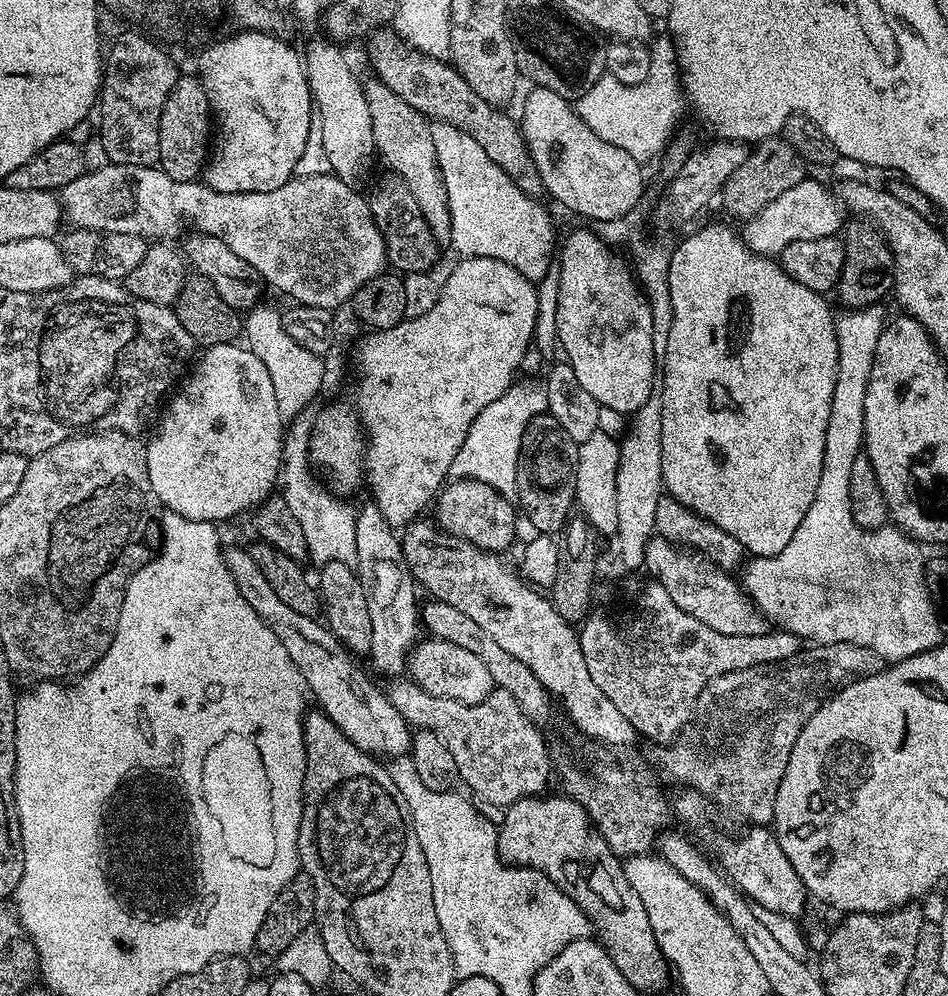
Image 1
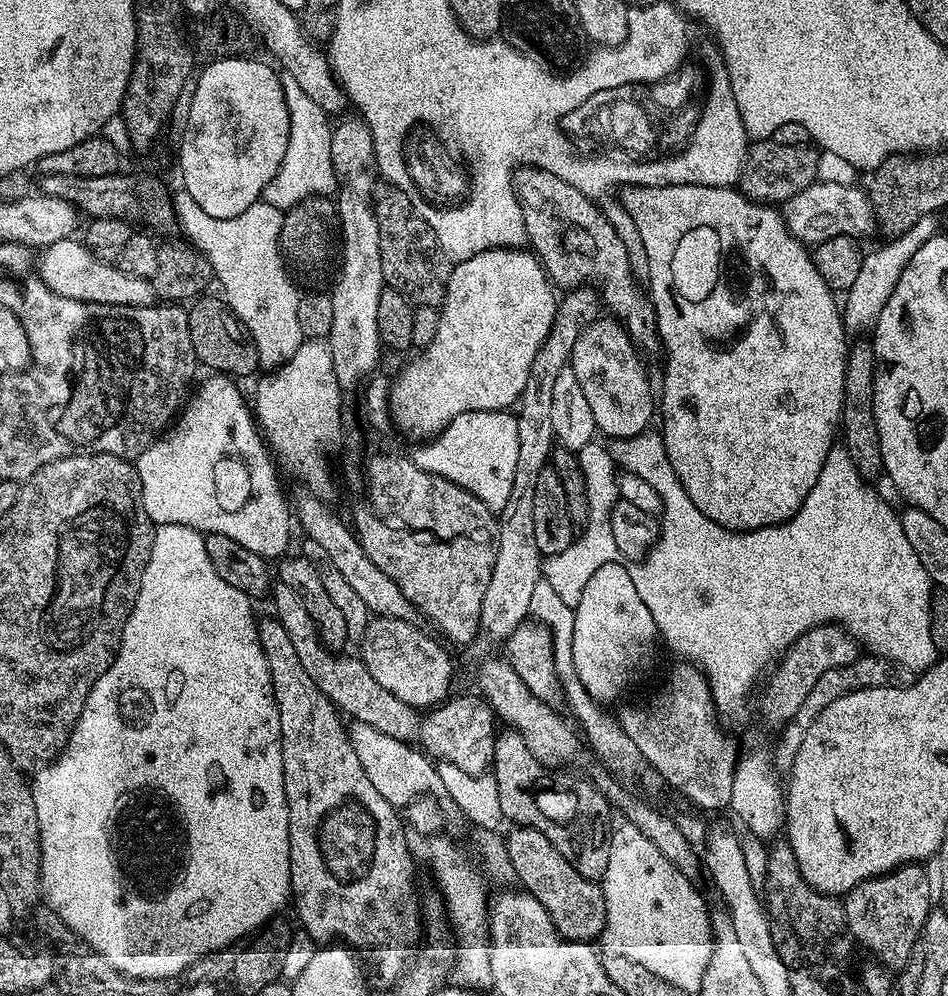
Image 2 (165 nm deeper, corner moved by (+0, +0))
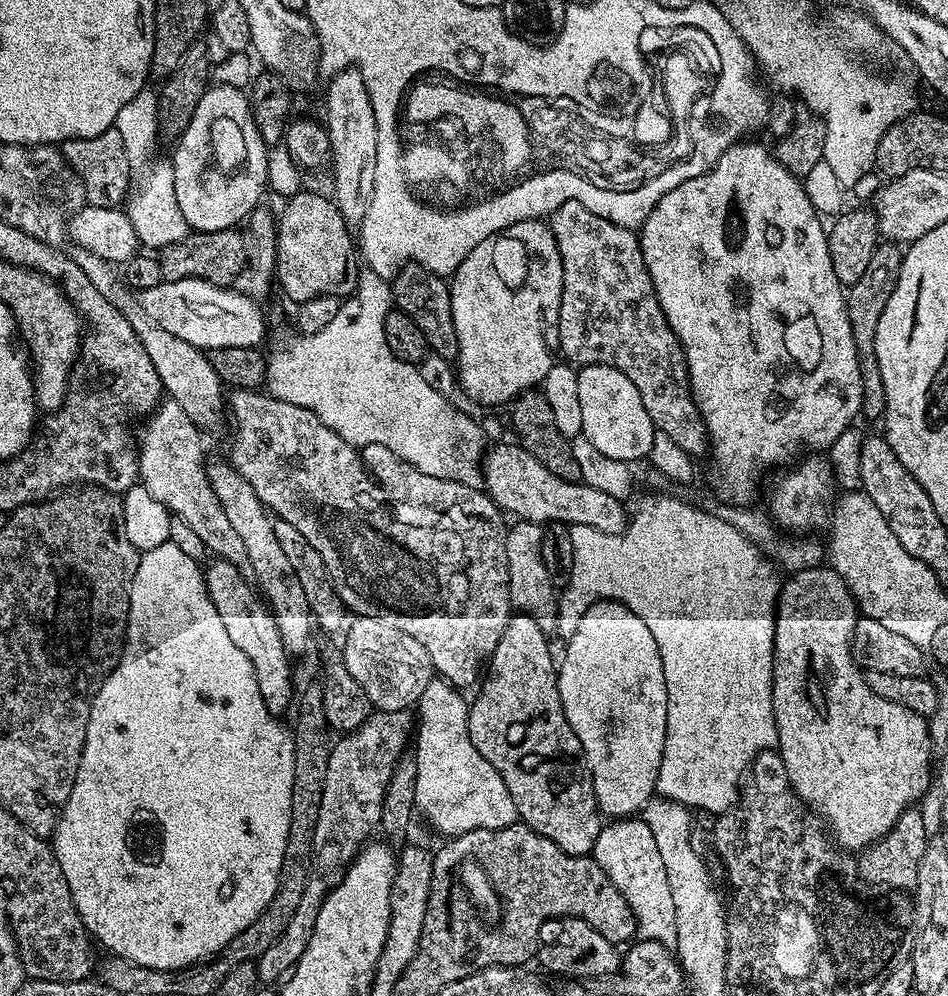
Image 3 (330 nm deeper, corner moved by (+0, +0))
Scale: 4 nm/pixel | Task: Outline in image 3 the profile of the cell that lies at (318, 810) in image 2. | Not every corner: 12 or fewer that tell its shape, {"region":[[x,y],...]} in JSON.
{"region":[[216,558],[204,585],[250,658],[264,708],[293,707],[290,656],[249,577]]}

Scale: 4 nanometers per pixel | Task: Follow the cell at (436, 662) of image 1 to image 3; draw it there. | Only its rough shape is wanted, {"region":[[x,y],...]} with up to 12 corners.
{"region":[[356,616],[342,637],[369,705],[402,712],[434,679],[410,634]]}

